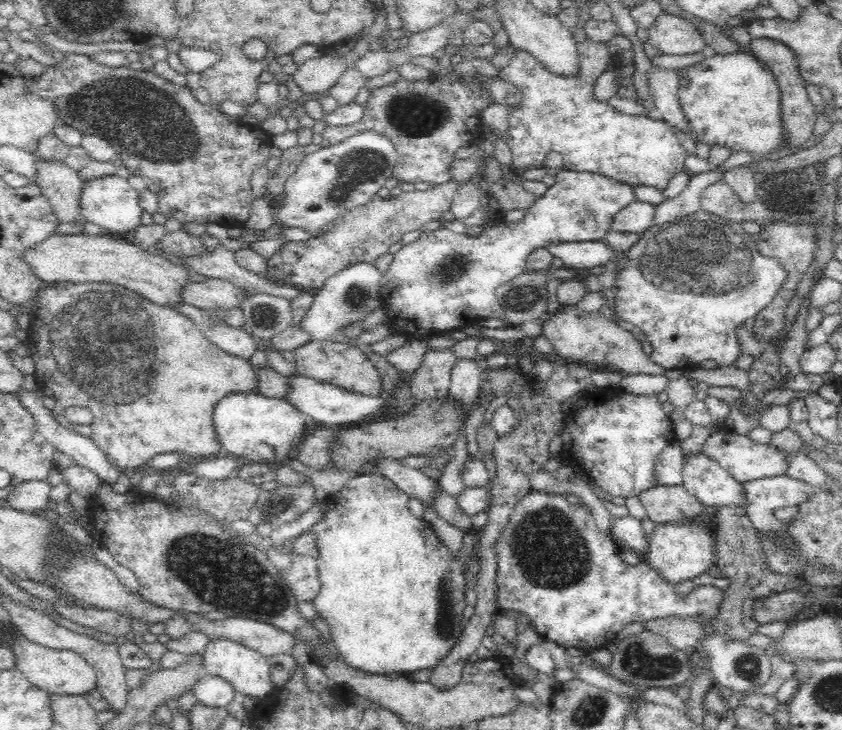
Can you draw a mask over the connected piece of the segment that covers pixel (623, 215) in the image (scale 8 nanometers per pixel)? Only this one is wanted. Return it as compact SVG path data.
M635 200L616 214L611 229L641 234L653 225L656 207L652 203Z

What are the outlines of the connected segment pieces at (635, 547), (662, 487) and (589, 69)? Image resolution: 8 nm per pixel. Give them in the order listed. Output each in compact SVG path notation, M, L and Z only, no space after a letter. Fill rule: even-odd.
M630 515L614 517L611 520L611 529L615 534L614 538L620 541L623 549L635 551L639 560L647 560L650 536L642 528L640 521Z
M658 484L637 494L647 516L654 523L676 522L682 518L696 518L702 514L704 506L685 486Z
M589 38L577 42L578 70L572 76L564 76L548 70L530 53L515 48L509 64L499 69L496 78L505 80L518 87L521 92L520 104L508 107L508 131L506 138L512 154L514 168L530 169L543 166L549 152L557 152L564 158L564 167L575 172L592 172L612 178L628 185L644 185L657 188L661 192L673 177L686 172L685 161L689 154L683 148L674 130L662 116L630 116L609 105L608 100L594 97L594 85L598 77L612 65L616 55L609 50L607 42L595 42Z

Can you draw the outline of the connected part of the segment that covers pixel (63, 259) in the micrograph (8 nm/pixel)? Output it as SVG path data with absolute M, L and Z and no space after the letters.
M109 233L56 234L39 242L36 248L26 250L24 261L45 285L59 282L113 282L135 290L160 306L175 307L184 303L181 295L183 288L195 282L184 264L160 254L150 254L140 245Z

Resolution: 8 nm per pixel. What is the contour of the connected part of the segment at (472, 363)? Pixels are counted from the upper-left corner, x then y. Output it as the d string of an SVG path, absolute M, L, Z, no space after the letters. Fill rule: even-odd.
M456 358L456 364L450 372L449 394L452 401L470 407L479 400L481 370L477 358Z

